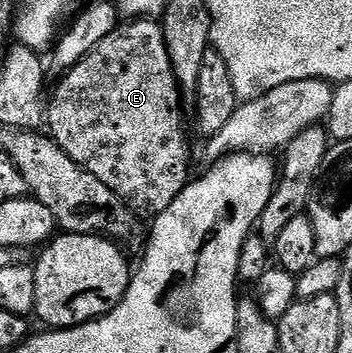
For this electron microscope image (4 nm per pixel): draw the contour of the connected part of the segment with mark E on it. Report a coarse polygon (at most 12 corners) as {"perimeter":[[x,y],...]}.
{"perimeter":[[161,23],[61,73],[50,139],[139,217],[186,189]]}

